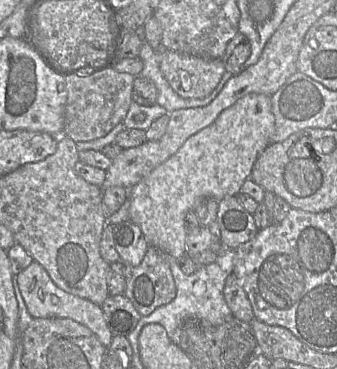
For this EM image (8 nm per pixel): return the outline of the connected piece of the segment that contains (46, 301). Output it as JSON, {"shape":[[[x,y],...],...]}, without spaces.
{"shape":[[[33,261],[18,275],[17,282],[27,309],[33,318],[70,318],[94,332],[106,348],[110,346],[113,335],[105,320],[102,307],[60,289],[39,263]]]}

